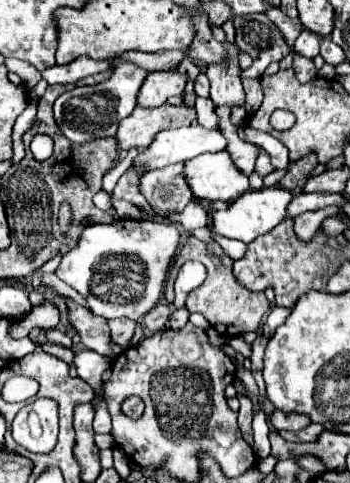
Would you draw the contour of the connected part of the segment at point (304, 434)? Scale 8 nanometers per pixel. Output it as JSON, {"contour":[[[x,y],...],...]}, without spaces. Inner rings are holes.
{"contour":[[[310,423],[308,427],[304,427],[304,429],[300,429],[300,431],[280,431],[280,435],[282,435],[286,441],[300,441],[300,443],[314,441],[320,433],[322,433],[322,427],[316,425],[316,423]]]}

